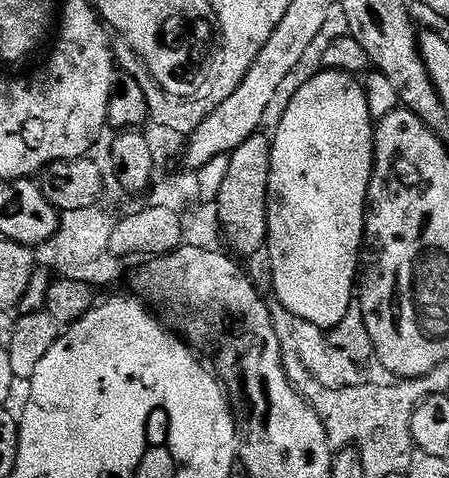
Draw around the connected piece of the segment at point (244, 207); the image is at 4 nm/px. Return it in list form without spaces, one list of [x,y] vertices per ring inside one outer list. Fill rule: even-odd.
[[[255,134],[248,142],[240,142],[235,152],[229,153],[228,174],[224,178],[224,186],[220,186],[220,194],[216,201],[218,223],[221,235],[239,252],[237,255],[254,256],[266,246],[268,230],[268,178],[270,177],[270,145],[269,135]]]

